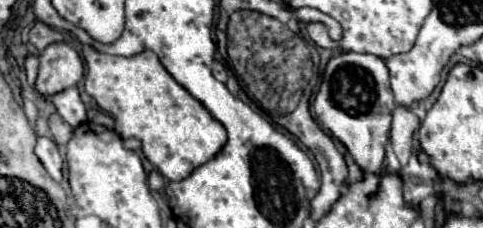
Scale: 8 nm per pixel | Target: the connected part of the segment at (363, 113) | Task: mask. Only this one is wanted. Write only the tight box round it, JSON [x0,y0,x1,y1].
[314,52,394,172]

